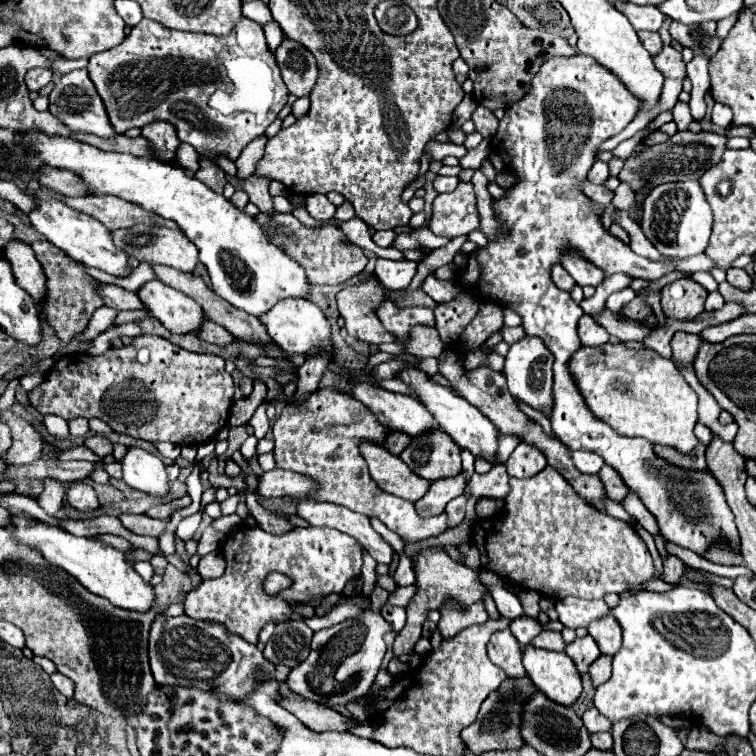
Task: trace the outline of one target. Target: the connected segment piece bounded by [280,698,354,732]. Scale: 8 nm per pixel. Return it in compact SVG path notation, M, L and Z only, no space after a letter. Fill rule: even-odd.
M280 698L280 704L292 712L304 726L316 732L326 732L326 730L338 730L346 732L348 728L354 726L352 718L346 718L338 714L336 710L314 702L314 700L296 700L296 698Z

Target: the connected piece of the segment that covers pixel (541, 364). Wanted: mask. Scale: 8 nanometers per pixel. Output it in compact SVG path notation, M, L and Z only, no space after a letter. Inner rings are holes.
M526 336L520 342L510 346L510 352L506 354L506 364L504 364L504 376L512 398L534 408L546 418L552 410L552 362L554 362L554 356L548 354L548 348L544 346L544 342L540 342L540 338Z

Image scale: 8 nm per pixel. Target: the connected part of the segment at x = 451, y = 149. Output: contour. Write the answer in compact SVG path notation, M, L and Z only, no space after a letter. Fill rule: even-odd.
M434 140L428 144L428 152L432 154L434 160L442 160L444 156L456 156L462 158L466 154L464 146L454 146L454 144L436 144Z

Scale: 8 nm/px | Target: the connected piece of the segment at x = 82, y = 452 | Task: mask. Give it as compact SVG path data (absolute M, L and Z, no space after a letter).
M76 446L76 448L72 448L72 450L66 450L66 452L62 452L60 454L60 458L62 460L92 460L94 464L100 460L94 452L90 452L86 446Z

